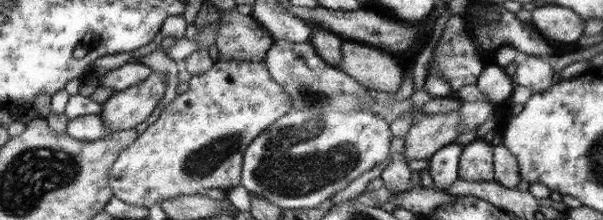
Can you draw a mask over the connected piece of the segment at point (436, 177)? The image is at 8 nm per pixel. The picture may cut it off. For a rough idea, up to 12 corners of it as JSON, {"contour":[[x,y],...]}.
{"contour":[[452,142],[429,157],[436,190],[459,178],[462,147]]}

